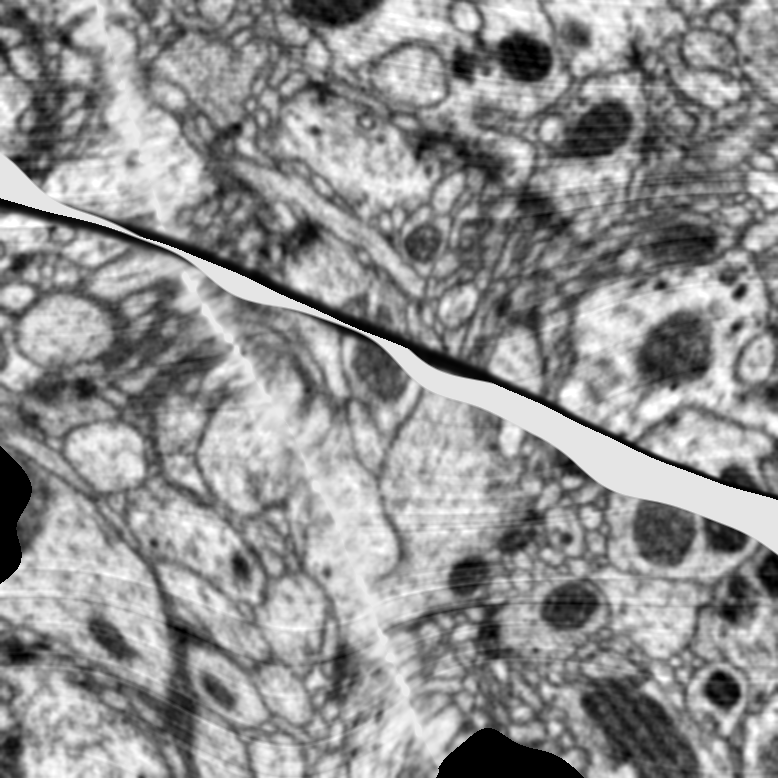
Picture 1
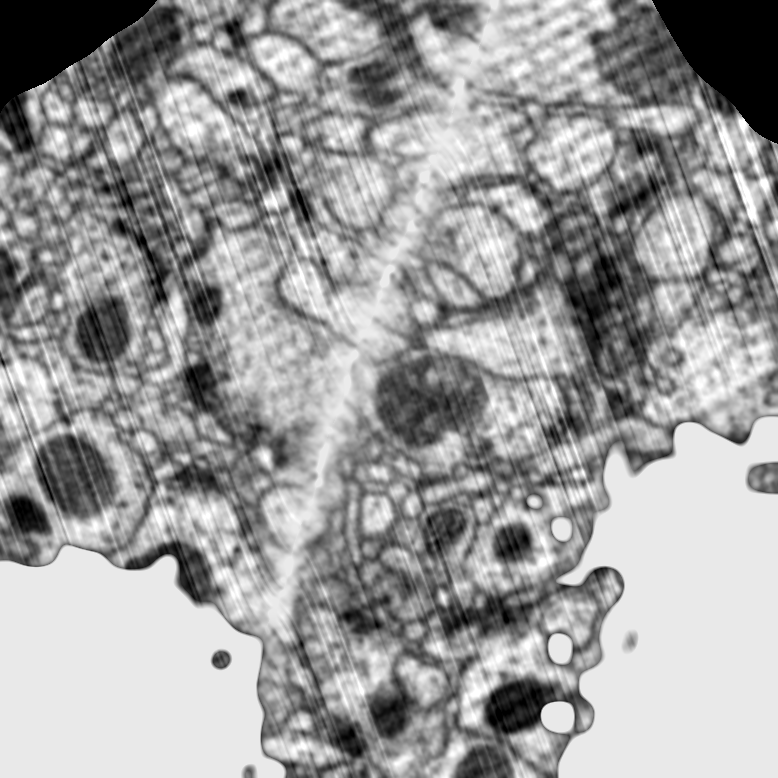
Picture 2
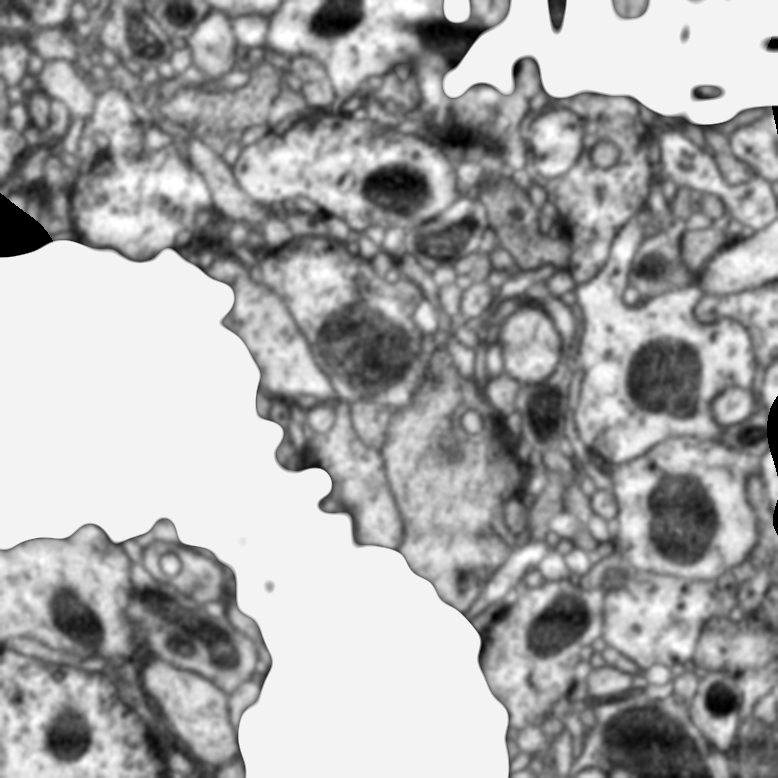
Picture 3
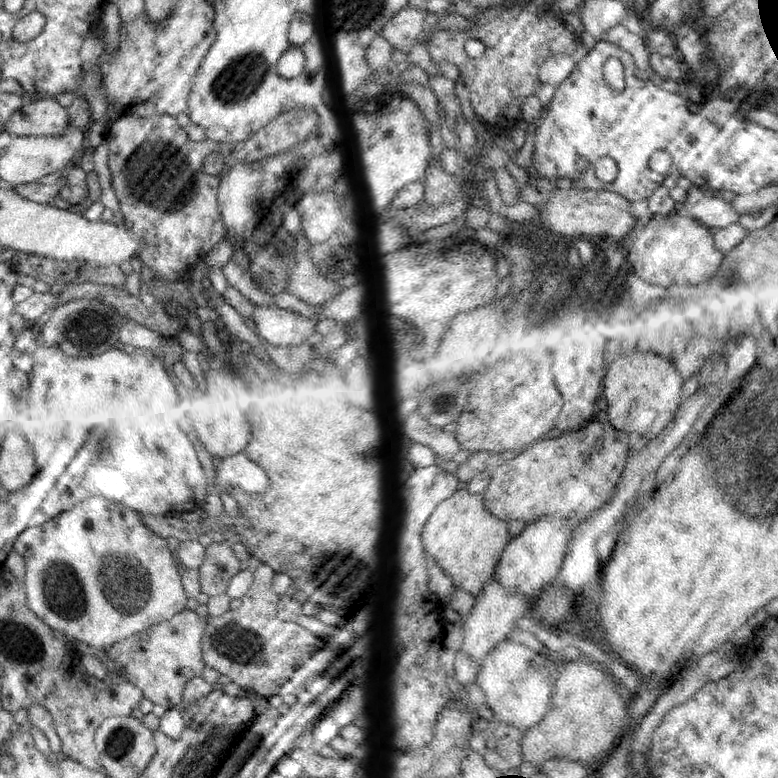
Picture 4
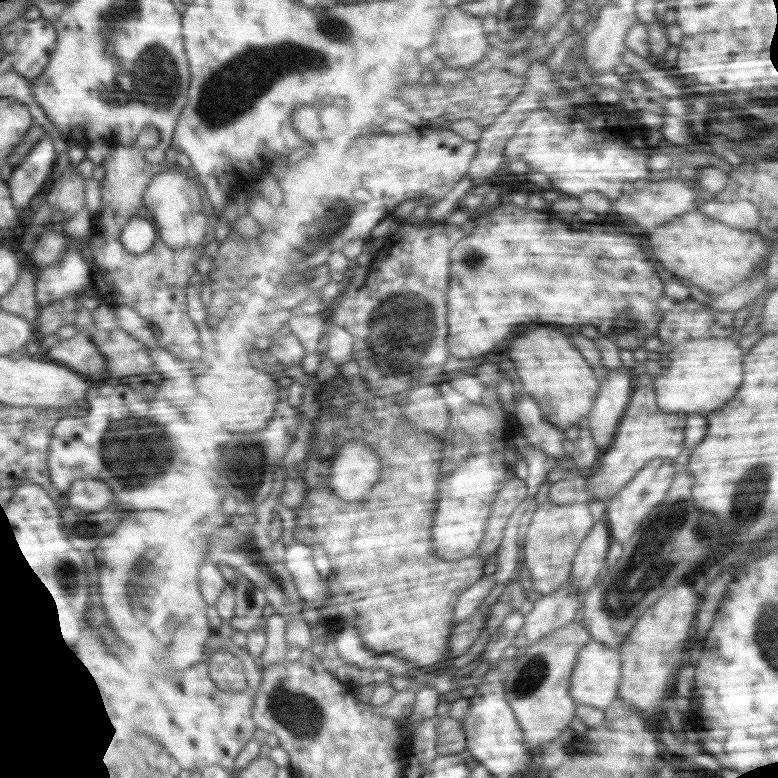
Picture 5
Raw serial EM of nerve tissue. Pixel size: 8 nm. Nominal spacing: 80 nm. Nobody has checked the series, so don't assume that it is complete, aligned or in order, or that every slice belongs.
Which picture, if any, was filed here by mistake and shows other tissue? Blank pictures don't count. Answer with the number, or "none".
none

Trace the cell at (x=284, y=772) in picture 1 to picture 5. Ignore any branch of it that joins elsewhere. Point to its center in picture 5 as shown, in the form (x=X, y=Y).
(x=597, y=673)

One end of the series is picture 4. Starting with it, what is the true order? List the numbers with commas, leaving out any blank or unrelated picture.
4, 1, 2, 3, 5

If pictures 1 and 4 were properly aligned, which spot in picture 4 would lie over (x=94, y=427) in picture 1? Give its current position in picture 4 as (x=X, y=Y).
(x=652, y=365)

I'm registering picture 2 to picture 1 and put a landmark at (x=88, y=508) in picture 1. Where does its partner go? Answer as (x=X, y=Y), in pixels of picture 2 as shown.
(x=556, y=96)

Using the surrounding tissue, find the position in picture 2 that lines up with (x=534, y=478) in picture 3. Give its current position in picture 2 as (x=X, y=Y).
(x=217, y=418)

